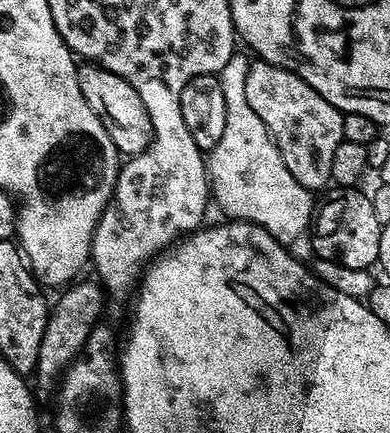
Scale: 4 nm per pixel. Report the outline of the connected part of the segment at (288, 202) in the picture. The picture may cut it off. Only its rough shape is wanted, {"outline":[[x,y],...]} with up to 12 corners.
{"outline":[[249,57],[218,74],[226,127],[209,151],[213,201],[290,248],[316,198],[288,172],[244,96]]}

